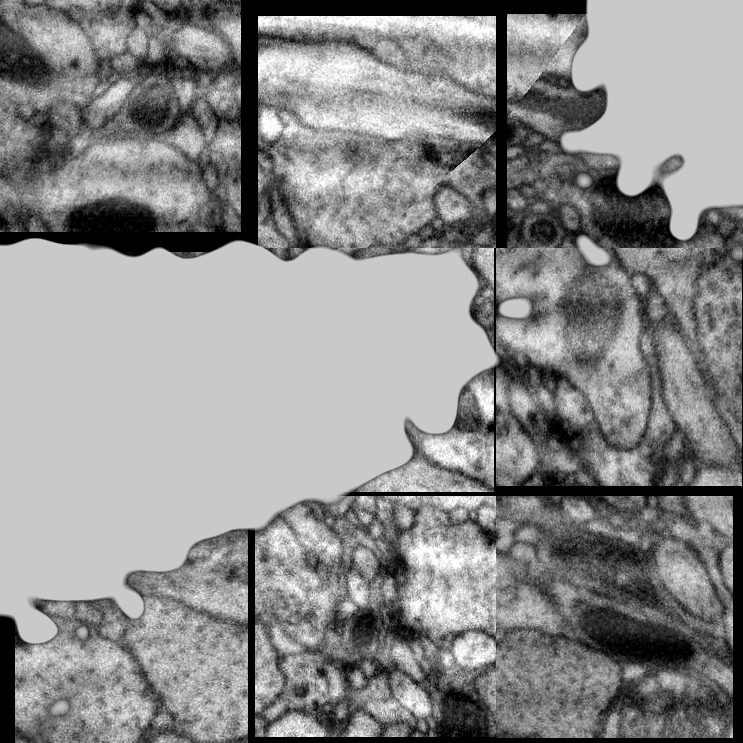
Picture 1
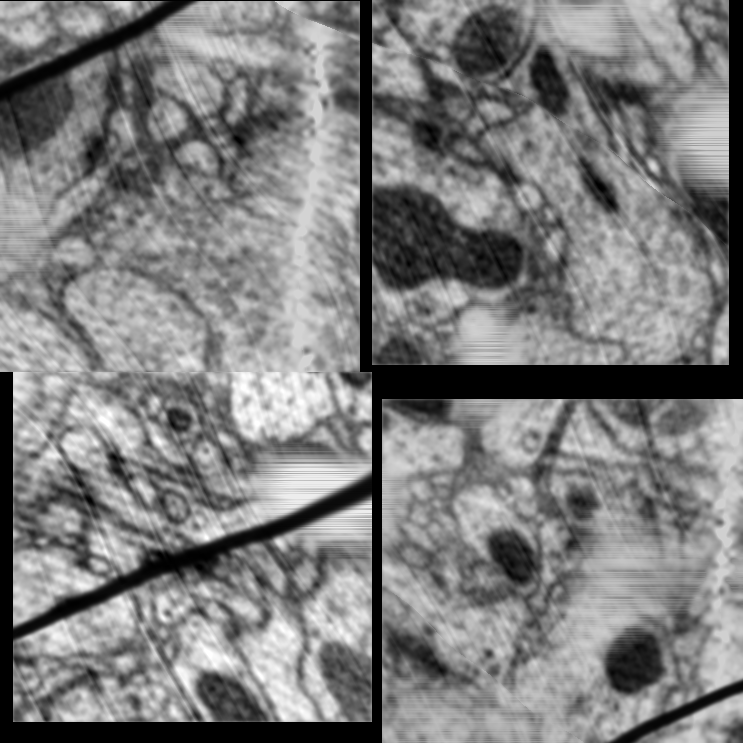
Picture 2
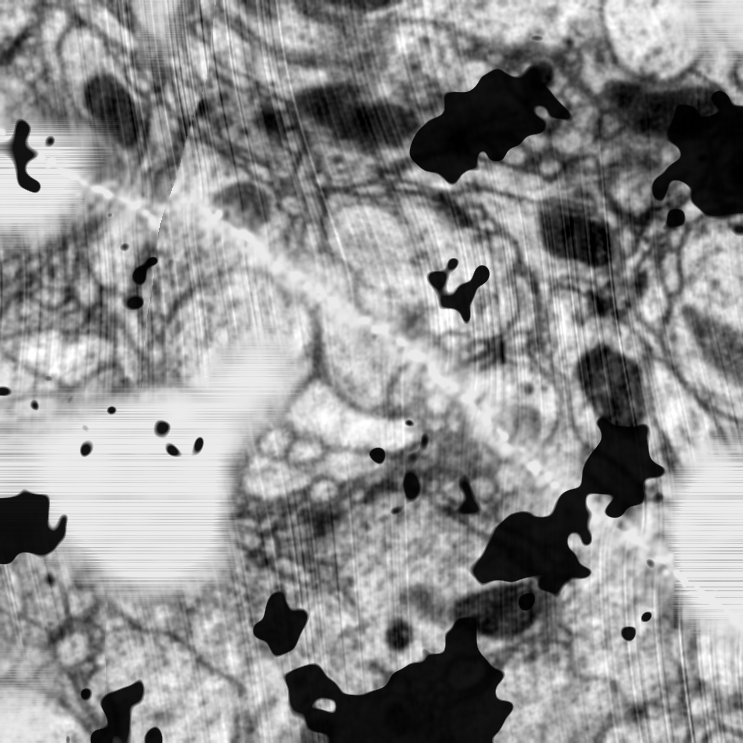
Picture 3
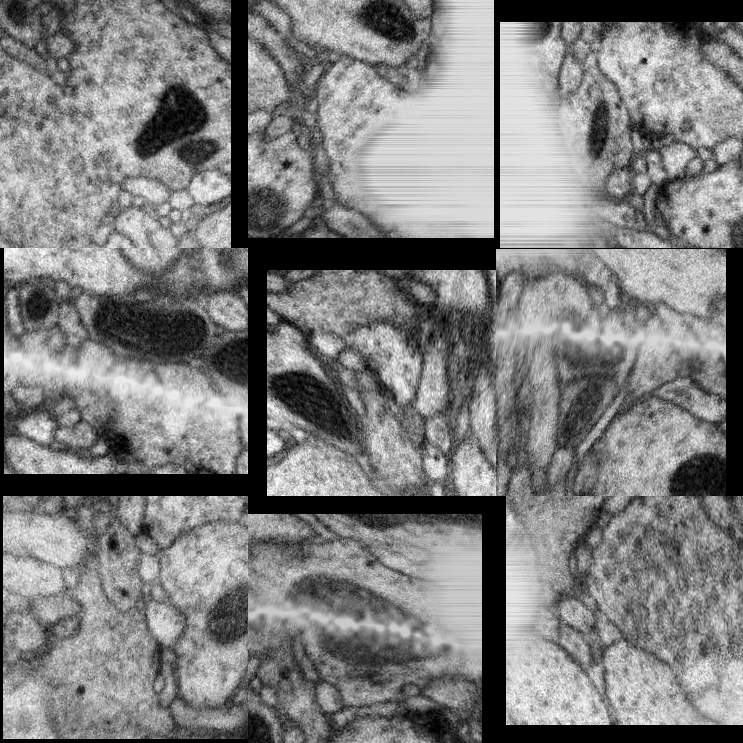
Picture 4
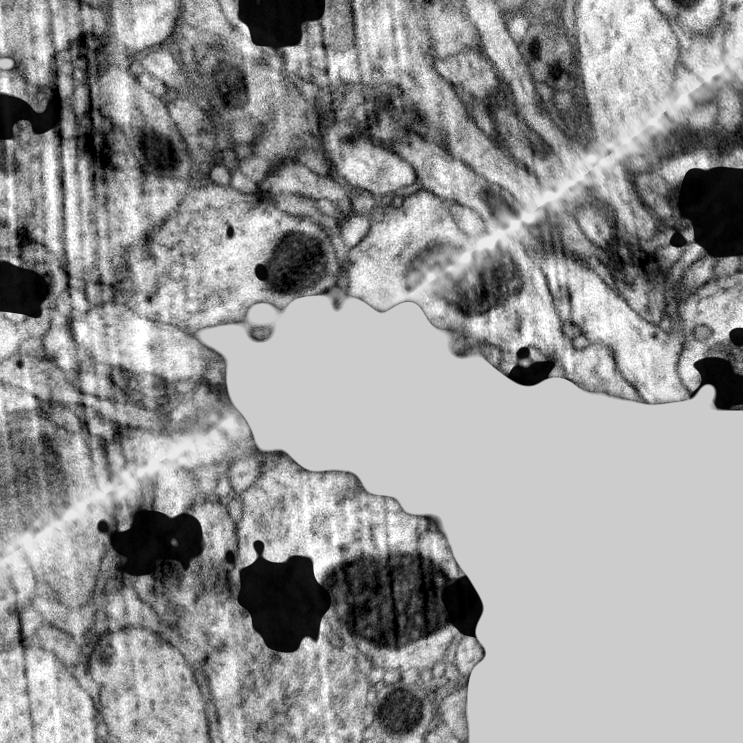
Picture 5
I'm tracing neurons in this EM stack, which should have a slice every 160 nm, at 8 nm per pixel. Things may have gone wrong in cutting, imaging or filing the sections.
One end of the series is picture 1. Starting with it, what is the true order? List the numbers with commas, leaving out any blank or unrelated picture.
1, 4, 3, 2, 5

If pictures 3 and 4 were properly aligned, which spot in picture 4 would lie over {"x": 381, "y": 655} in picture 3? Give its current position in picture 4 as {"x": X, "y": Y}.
{"x": 122, "y": 160}

